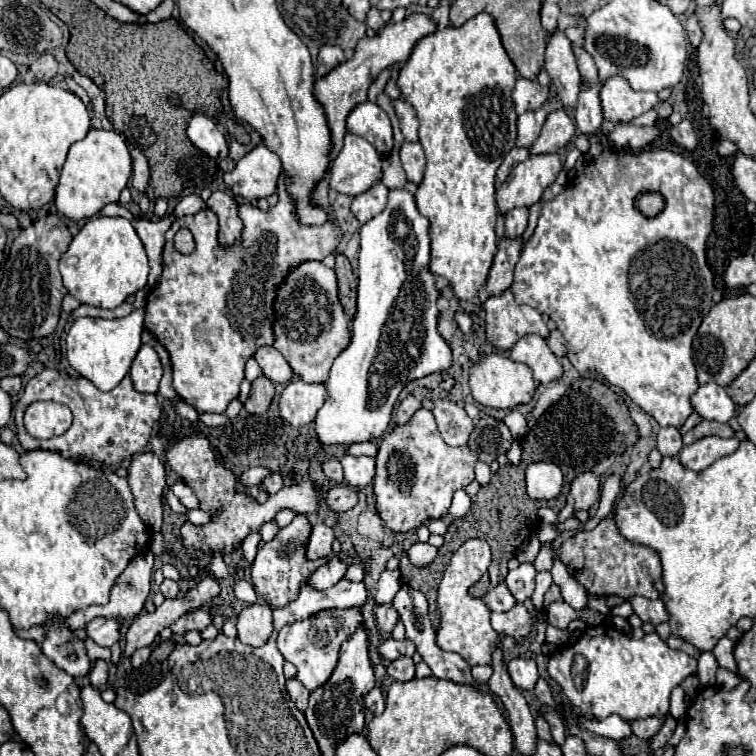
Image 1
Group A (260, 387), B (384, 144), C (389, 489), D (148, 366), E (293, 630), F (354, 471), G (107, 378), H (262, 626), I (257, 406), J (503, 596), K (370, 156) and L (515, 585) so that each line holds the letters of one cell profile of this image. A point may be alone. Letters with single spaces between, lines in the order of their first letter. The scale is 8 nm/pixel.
A I
B
C
D
E
F
G
H
J
K
L

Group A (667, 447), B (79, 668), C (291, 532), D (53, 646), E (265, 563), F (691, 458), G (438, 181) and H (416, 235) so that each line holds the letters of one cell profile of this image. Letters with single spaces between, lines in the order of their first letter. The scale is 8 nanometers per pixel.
A
B D
C E
F
G
H

